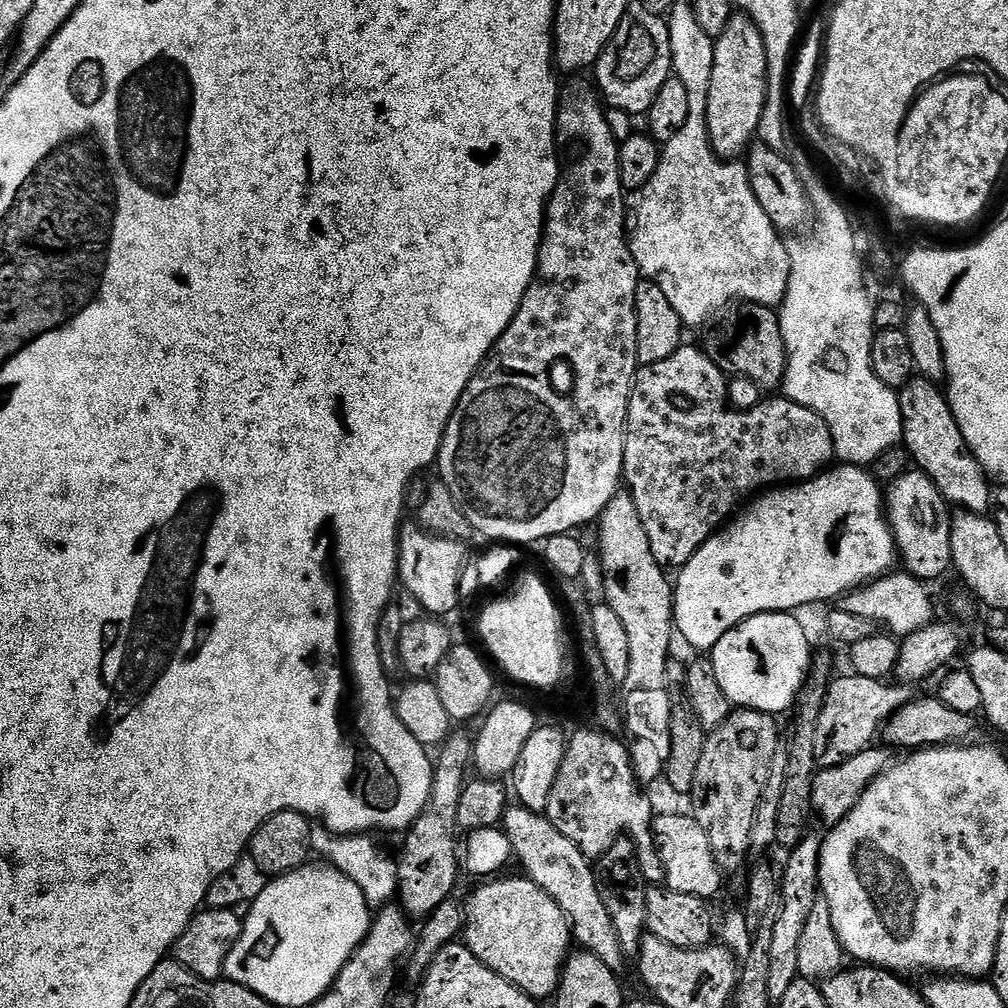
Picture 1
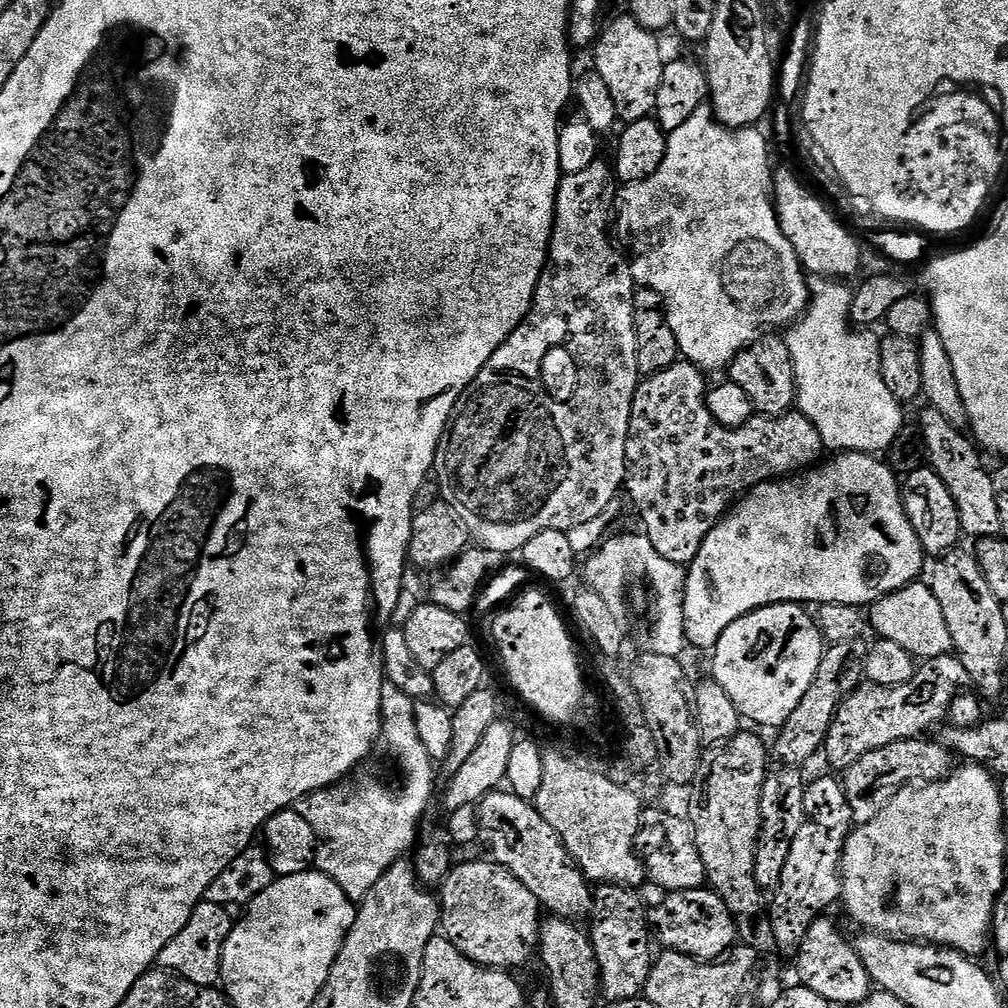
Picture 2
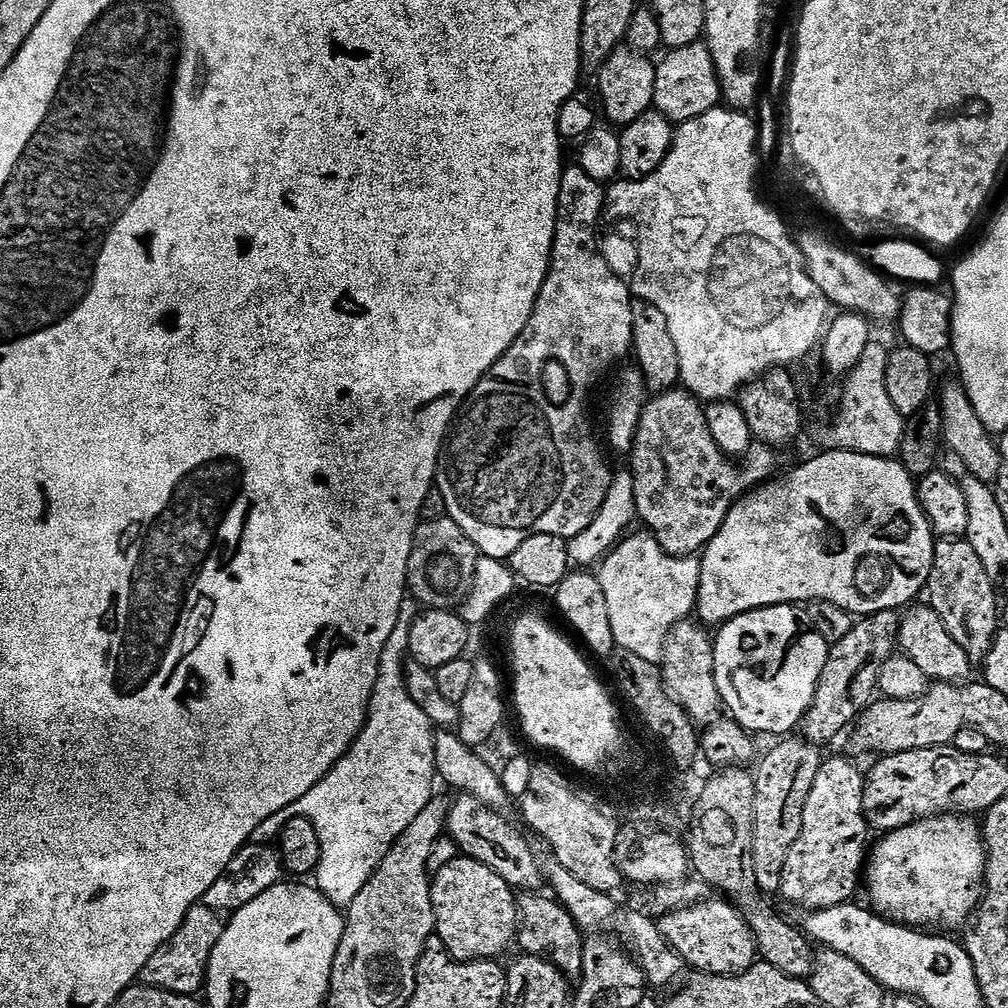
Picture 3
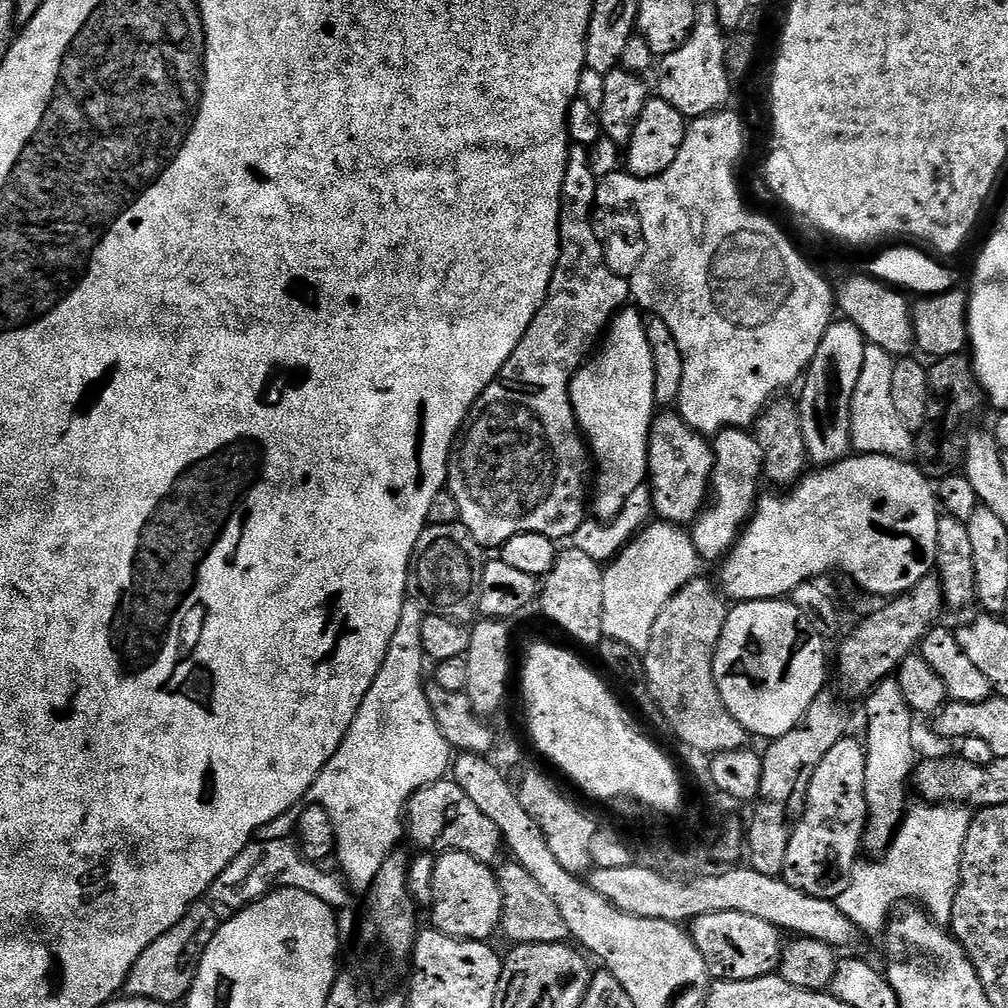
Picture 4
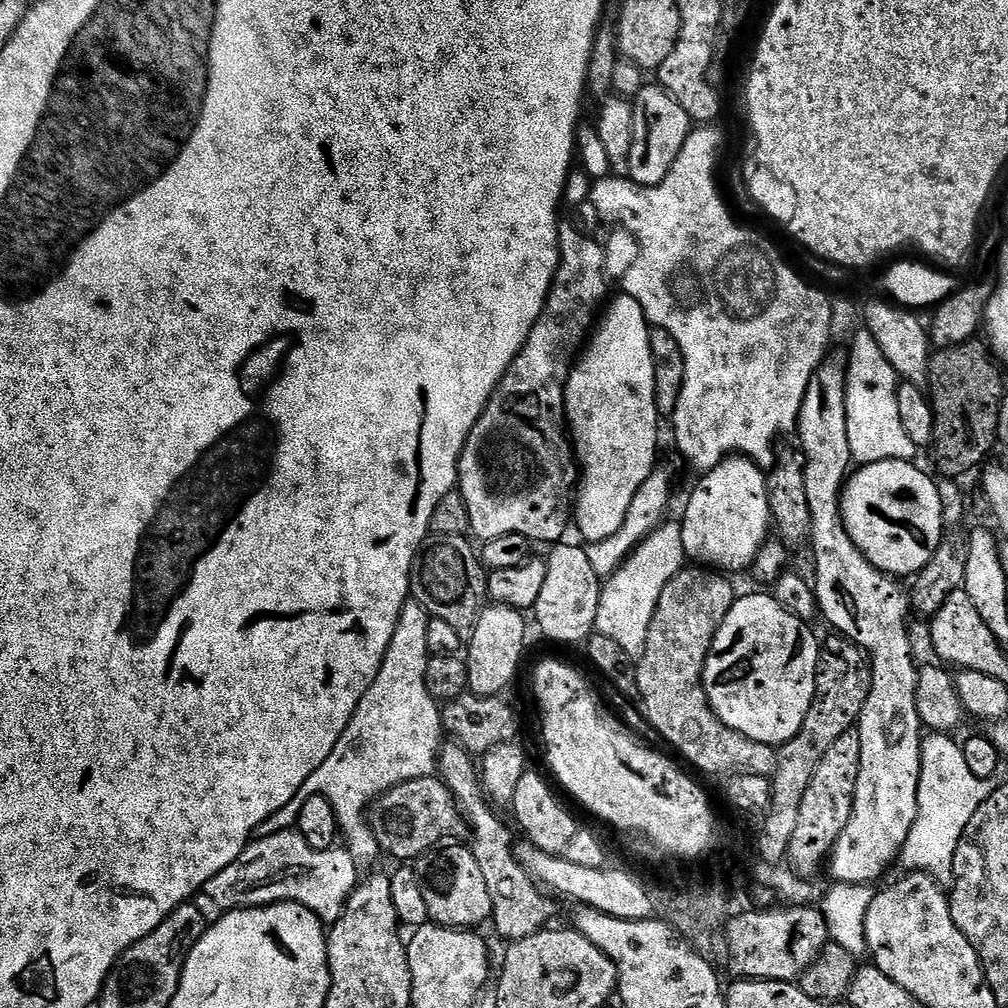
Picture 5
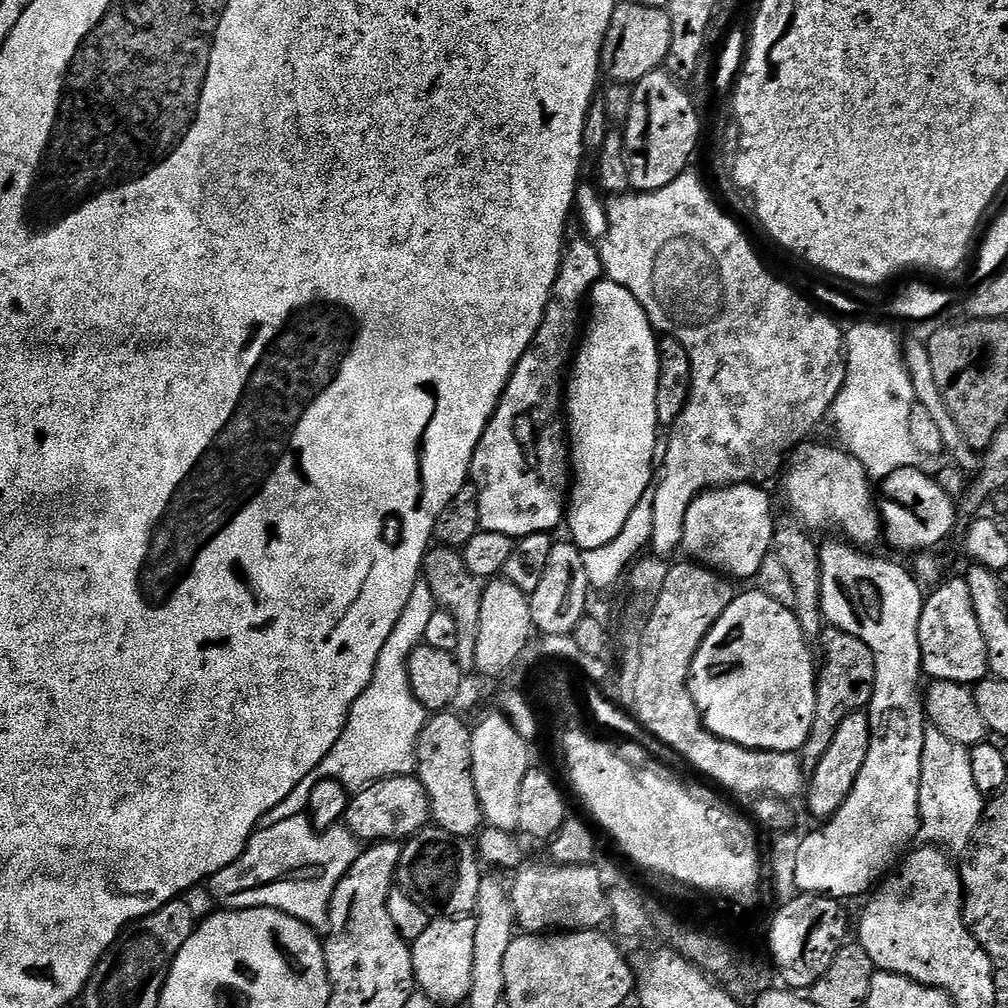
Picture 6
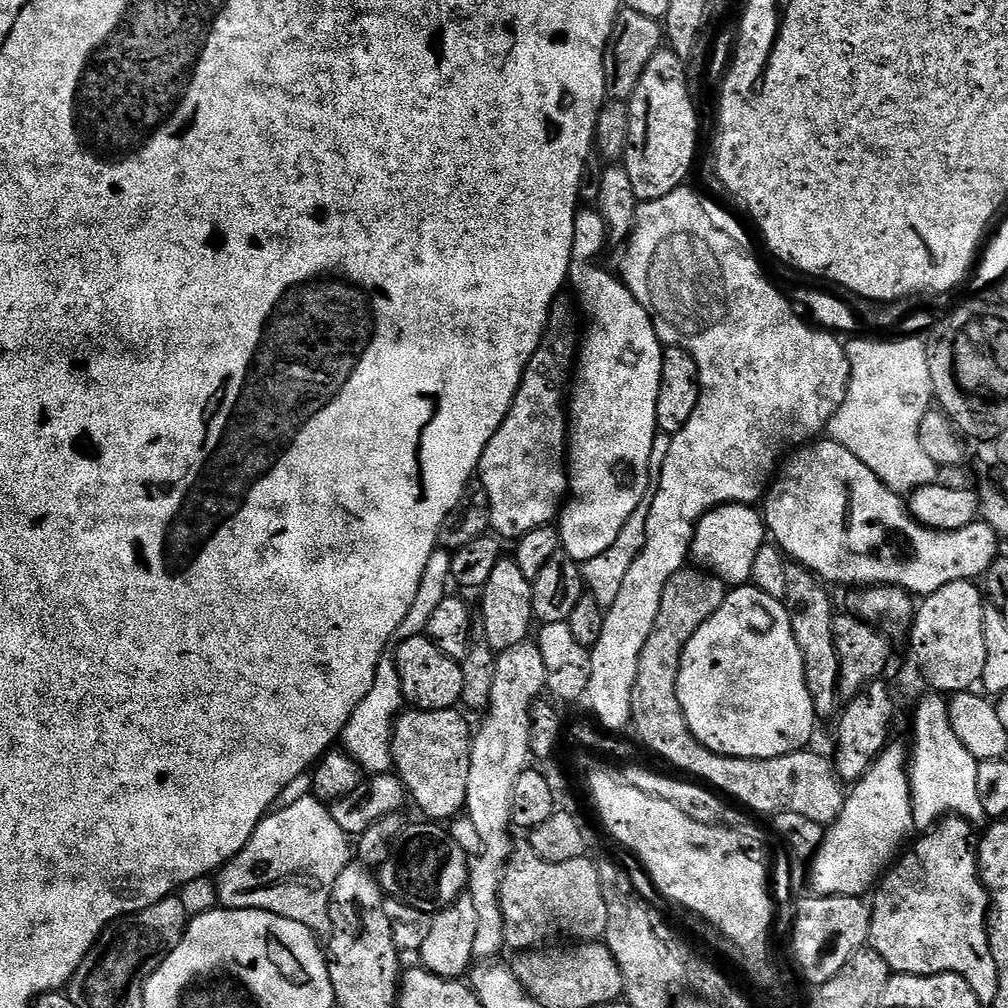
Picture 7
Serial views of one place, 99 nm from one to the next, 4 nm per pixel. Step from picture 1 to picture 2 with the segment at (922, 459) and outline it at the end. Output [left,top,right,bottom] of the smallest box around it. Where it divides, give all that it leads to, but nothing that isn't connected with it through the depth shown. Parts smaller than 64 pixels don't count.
[920,406,1003,538]

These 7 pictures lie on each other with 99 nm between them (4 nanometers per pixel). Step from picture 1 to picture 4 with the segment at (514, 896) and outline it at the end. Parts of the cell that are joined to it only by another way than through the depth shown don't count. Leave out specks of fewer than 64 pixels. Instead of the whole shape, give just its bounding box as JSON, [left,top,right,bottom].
[432,852,503,941]

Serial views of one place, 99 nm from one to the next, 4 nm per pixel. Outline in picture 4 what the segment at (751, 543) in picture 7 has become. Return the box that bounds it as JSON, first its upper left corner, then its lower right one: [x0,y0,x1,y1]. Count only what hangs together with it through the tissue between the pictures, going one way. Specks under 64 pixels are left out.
[690,428,764,562]

